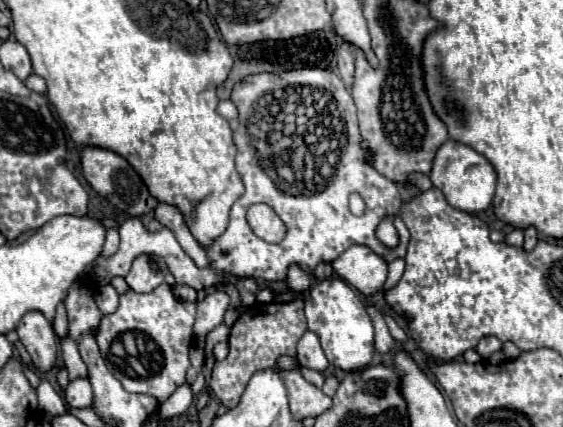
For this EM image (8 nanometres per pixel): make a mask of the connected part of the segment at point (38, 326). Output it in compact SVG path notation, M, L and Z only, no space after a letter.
M28 311L20 319L16 333L22 345L28 349L36 369L48 371L54 367L56 351L58 351L58 337L52 329L52 323L44 319L40 311Z

